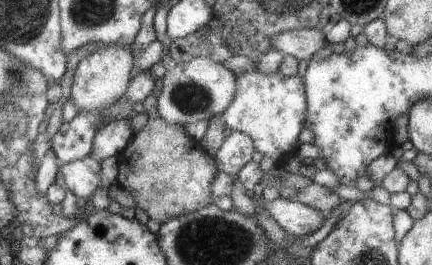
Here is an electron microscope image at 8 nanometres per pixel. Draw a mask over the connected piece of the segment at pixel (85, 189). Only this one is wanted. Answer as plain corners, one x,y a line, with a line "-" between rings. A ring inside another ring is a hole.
87,155
59,167
58,180
76,197
90,197
99,185
99,166
95,158

